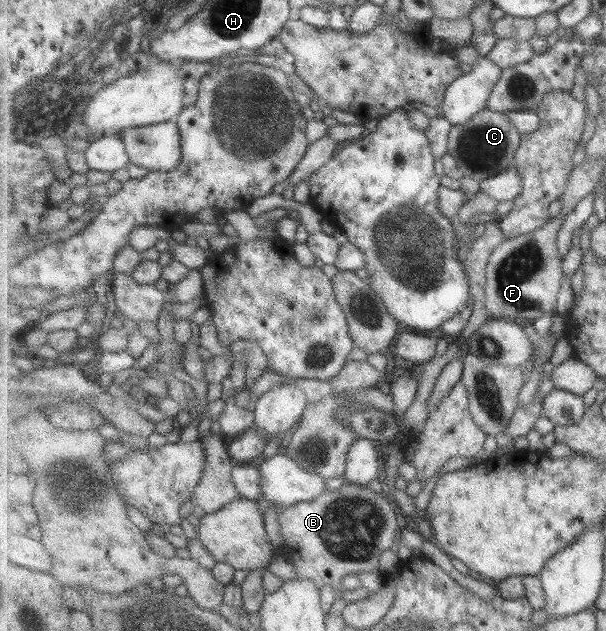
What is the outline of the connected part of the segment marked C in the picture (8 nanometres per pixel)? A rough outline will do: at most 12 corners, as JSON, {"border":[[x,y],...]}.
{"border":[[478,112],[449,153],[478,182],[513,166],[522,133],[508,113]]}

